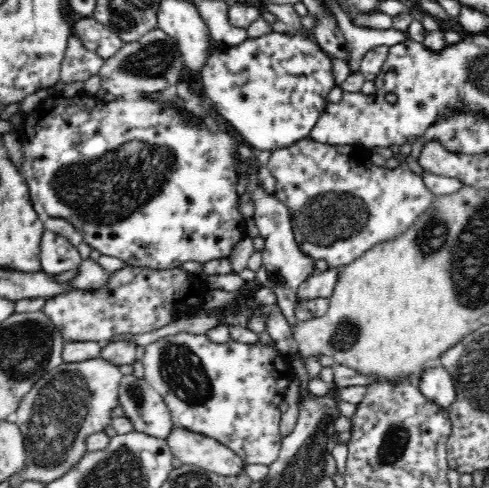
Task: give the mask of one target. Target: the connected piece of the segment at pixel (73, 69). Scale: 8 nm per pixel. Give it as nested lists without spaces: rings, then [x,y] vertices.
[[[66,2],[62,3],[62,15],[70,23],[70,36],[68,36],[68,46],[64,52],[59,80],[64,84],[88,80],[94,74],[99,74],[105,59],[88,50],[79,37],[75,36],[73,22],[76,16],[69,10]]]

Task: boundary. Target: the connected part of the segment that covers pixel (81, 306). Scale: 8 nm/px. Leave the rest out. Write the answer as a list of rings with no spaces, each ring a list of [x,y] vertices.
[[[128,265],[124,270],[114,271],[105,285],[91,291],[82,289],[68,289],[63,293],[53,296],[44,304],[44,315],[56,326],[63,335],[65,341],[74,342],[102,342],[109,341],[113,336],[122,334],[139,335],[158,330],[178,320],[178,314],[183,314],[180,306],[180,298],[176,294],[184,292],[184,286],[190,286],[190,273],[182,268],[168,270],[153,270],[152,268],[139,268]]]

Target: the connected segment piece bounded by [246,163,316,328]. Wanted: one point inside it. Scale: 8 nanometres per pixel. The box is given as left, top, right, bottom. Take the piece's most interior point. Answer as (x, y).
(284, 267)

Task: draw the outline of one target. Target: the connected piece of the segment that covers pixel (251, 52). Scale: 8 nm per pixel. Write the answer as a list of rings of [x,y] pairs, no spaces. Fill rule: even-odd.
[[[272,30],[259,37],[248,37],[240,44],[220,45],[214,50],[201,70],[202,92],[212,100],[218,114],[246,139],[249,149],[272,152],[310,138],[311,128],[329,103],[328,94],[337,86],[330,57],[309,35]]]

